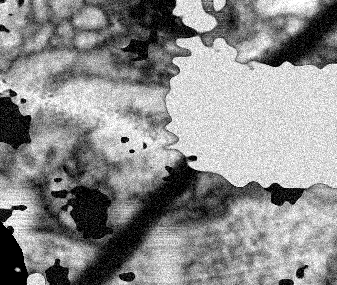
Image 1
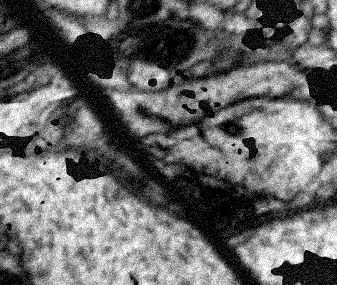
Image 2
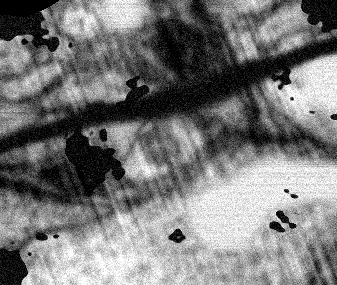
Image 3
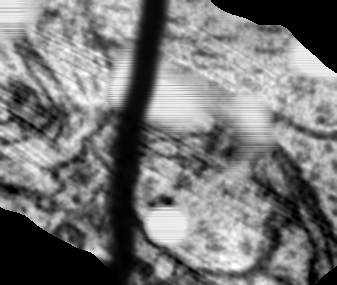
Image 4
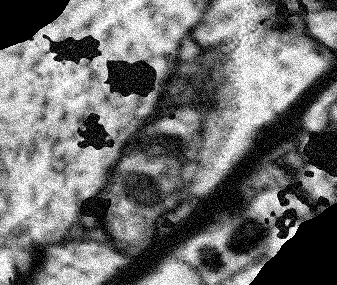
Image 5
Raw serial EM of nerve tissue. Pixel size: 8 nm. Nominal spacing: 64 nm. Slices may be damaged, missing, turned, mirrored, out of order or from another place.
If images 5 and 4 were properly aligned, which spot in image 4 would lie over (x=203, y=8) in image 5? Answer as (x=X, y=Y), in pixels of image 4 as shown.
(x=311, y=128)

